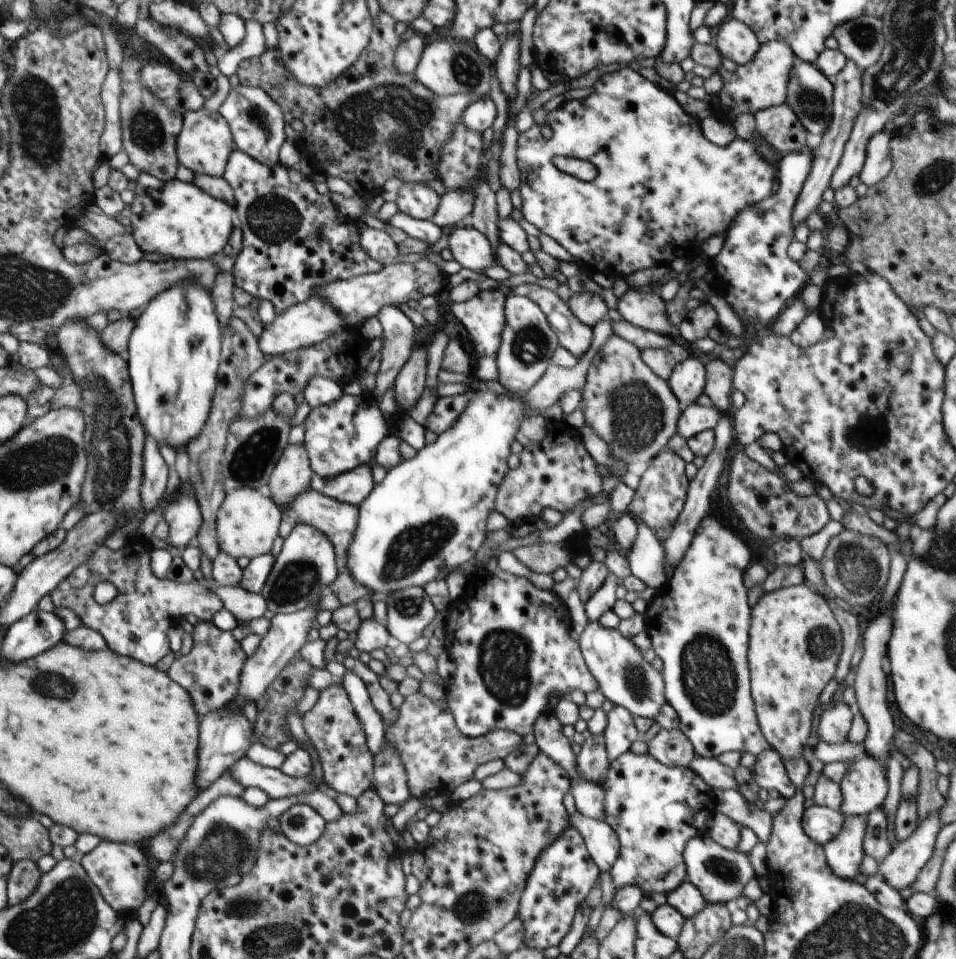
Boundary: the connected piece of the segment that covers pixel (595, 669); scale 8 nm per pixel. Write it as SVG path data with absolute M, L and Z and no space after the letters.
M589 622L582 634L580 634L580 650L587 664L588 670L596 678L598 690L614 705L623 706L633 716L655 720L660 709L666 704L664 694L664 680L662 674L652 664L644 659L642 652L631 639L620 634L618 629L602 627L599 622Z

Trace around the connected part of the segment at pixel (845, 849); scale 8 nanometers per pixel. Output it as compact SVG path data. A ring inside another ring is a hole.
M862 815L845 816L836 838L823 845L826 862L840 878L861 878L860 864L864 858L863 838L866 821Z

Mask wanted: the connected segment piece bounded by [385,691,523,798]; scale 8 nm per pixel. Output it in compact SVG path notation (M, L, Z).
M416 691L405 697L396 720L385 726L385 741L392 744L400 756L411 796L432 798L454 792L455 788L473 778L478 766L491 760L504 760L516 747L520 748L523 737L502 729L476 738L464 736L445 700L430 700Z

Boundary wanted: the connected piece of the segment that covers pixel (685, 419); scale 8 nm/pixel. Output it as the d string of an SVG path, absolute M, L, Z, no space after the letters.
M698 403L691 404L682 411L677 424L677 433L686 440L700 434L705 430L716 428L720 420L721 411L716 407L700 406Z

